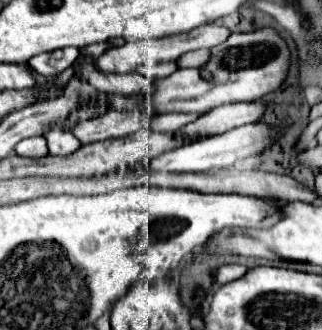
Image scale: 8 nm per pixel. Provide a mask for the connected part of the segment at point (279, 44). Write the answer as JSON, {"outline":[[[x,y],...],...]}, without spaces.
{"outline":[[[271,27],[257,29],[251,33],[235,33],[231,39],[221,43],[219,47],[211,49],[211,61],[203,65],[211,71],[213,81],[207,83],[201,79],[201,69],[177,69],[167,79],[157,79],[159,87],[151,99],[127,99],[123,95],[105,95],[105,93],[91,93],[91,97],[103,97],[109,101],[111,109],[127,109],[127,107],[141,107],[143,103],[151,103],[157,113],[207,113],[225,103],[237,101],[257,101],[263,99],[267,93],[277,91],[289,73],[291,65],[291,51],[285,39]]]}

